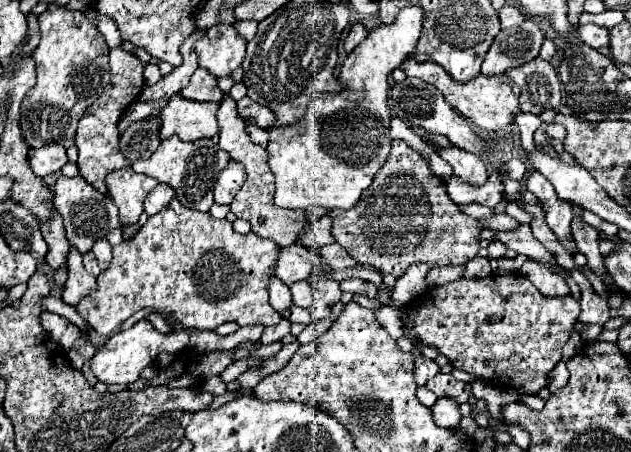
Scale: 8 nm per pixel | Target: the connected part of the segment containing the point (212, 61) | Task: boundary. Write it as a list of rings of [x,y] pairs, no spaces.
[[[233,26],[209,28],[205,38],[195,44],[199,54],[199,66],[207,68],[213,76],[231,76],[235,68],[241,66],[245,58],[247,40],[239,36]]]

